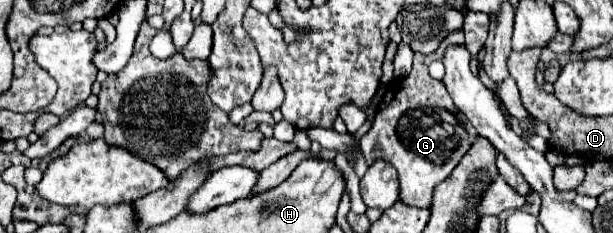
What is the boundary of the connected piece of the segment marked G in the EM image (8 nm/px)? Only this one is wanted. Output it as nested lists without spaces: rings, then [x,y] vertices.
[[[460,29],[448,34],[432,54],[414,54],[412,72],[406,78],[396,78],[388,84],[386,94],[378,104],[372,128],[360,138],[360,148],[368,166],[376,160],[386,160],[396,168],[400,180],[400,200],[408,206],[430,208],[434,186],[450,176],[458,160],[478,138],[474,126],[466,120],[466,116],[462,116],[462,112],[458,112],[458,108],[454,108],[444,84],[428,76],[428,64],[432,60],[442,58],[450,45],[464,42],[464,31]]]

